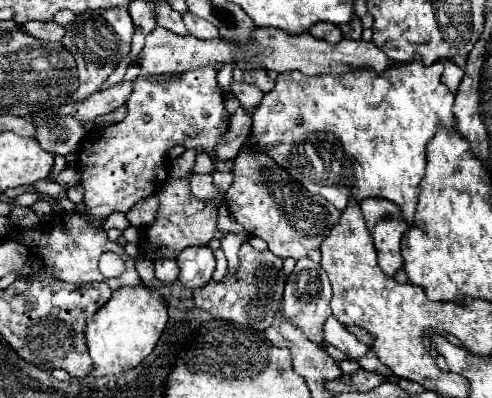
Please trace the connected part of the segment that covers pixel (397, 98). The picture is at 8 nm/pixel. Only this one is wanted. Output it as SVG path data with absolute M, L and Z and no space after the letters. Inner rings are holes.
M412 61L412 63L404 63L400 67L392 67L386 73L368 73L368 71L358 71L358 73L348 73L348 75L318 75L318 77L306 77L298 71L290 71L290 73L282 73L276 79L276 87L264 95L258 111L254 111L252 115L252 135L254 135L254 143L264 149L278 165L282 165L284 169L288 169L288 173L300 181L308 191L322 195L326 201L330 201L332 205L336 205L338 209L344 209L348 205L348 197L354 197L358 203L362 199L368 197L380 197L380 199L388 199L392 203L396 203L404 215L404 219L410 225L422 225L414 221L414 209L416 209L416 199L420 193L420 179L424 177L424 169L426 169L426 143L434 137L434 133L438 129L448 129L454 131L456 119L452 113L452 105L454 105L454 95L450 93L450 89L446 89L446 85L440 81L442 75L442 63L434 63L430 67L422 65L422 61Z

